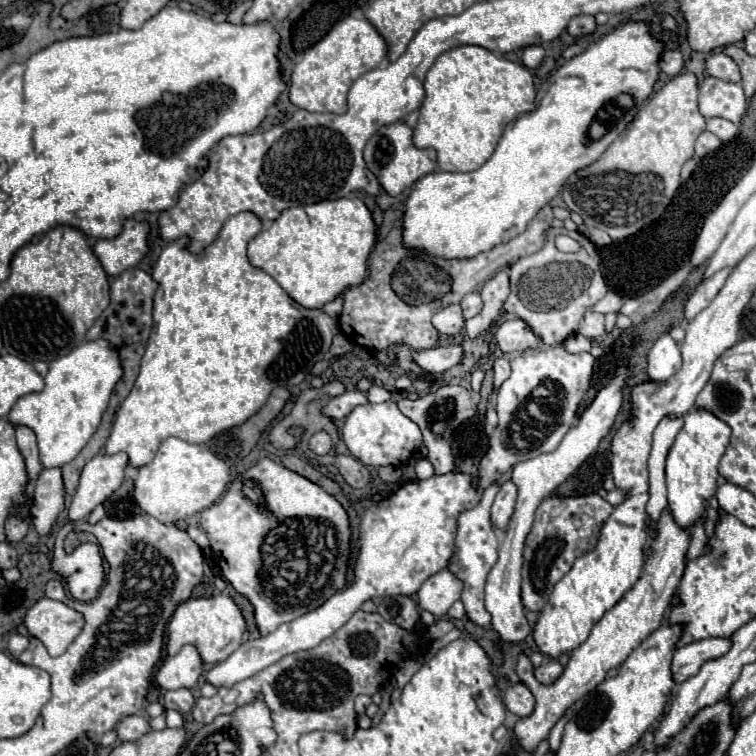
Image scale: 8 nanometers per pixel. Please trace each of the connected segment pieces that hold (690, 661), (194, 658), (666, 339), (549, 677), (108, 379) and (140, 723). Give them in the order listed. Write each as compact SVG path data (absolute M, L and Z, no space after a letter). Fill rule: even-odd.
M706 638L678 648L672 660L674 680L680 684L686 678L694 676L700 670L702 662L720 658L730 650L730 644L732 644L730 638Z
M182 648L174 658L166 658L156 674L156 682L164 690L194 688L202 676L202 660L194 648Z
M662 334L648 352L648 376L652 382L668 380L682 366L680 348L670 338L670 334Z
M546 660L538 670L534 670L534 676L538 682L542 684L552 684L560 674L562 674L562 666L558 660Z
M106 340L84 342L70 354L50 362L48 374L44 376L44 390L22 396L8 412L8 422L12 426L28 426L36 434L44 468L64 466L78 456L96 432L102 412L106 410L110 394L120 378L122 366L110 344L106 344Z
M134 714L134 716L126 716L118 726L116 726L116 734L122 742L132 742L138 740L140 736L144 736L150 730L148 718L144 718L142 714Z

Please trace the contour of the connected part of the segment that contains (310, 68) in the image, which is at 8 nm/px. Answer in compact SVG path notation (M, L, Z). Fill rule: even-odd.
M344 18L332 26L332 30L314 46L310 46L302 54L291 55L294 70L290 76L290 90L288 98L296 108L308 112L346 112L346 94L352 84L350 70L372 70L386 58L388 46L382 36L374 30L368 20L358 18Z

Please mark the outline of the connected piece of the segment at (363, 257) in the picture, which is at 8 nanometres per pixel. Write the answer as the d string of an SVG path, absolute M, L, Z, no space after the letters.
M358 198L324 200L284 210L248 244L250 264L270 274L304 308L322 308L366 276L368 254L376 240L370 210Z

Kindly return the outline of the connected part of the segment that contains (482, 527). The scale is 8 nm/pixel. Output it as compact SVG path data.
M492 484L490 488L486 488L486 492L482 494L482 500L476 508L466 510L460 514L458 518L458 536L456 536L456 550L450 558L450 572L454 572L462 582L464 582L464 590L462 590L462 602L466 606L466 614L468 618L482 626L488 628L490 626L490 614L484 608L484 586L486 586L486 576L490 572L490 568L494 566L494 560L498 560L498 540L494 536L494 528L490 524L490 506L494 502L494 496L498 494L500 486Z

